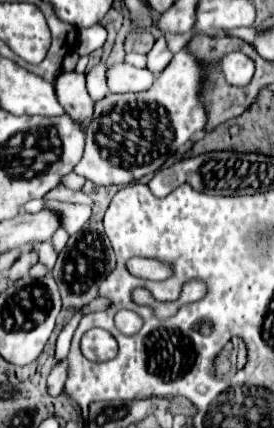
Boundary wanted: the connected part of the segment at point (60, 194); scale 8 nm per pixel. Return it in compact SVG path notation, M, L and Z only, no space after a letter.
M58 186L46 194L46 200L60 200L60 202L82 202L84 194L78 190L70 190L66 186Z

